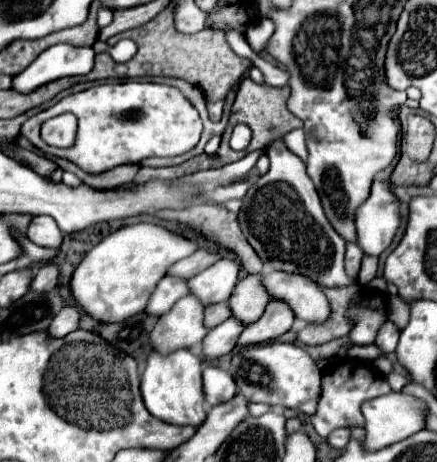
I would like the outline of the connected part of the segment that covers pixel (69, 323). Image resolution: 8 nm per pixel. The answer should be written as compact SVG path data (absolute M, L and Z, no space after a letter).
M63 307L53 317L47 333L49 333L49 337L59 339L59 337L65 337L67 333L75 331L77 329L77 323L79 323L79 309L77 307Z

